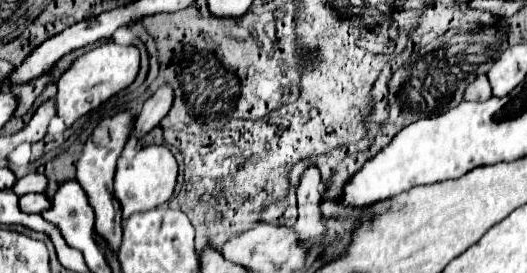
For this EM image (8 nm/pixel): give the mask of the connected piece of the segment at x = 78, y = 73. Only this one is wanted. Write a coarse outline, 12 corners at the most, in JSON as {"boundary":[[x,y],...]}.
{"boundary":[[106,42],[58,80],[70,128],[138,74],[134,46]]}

